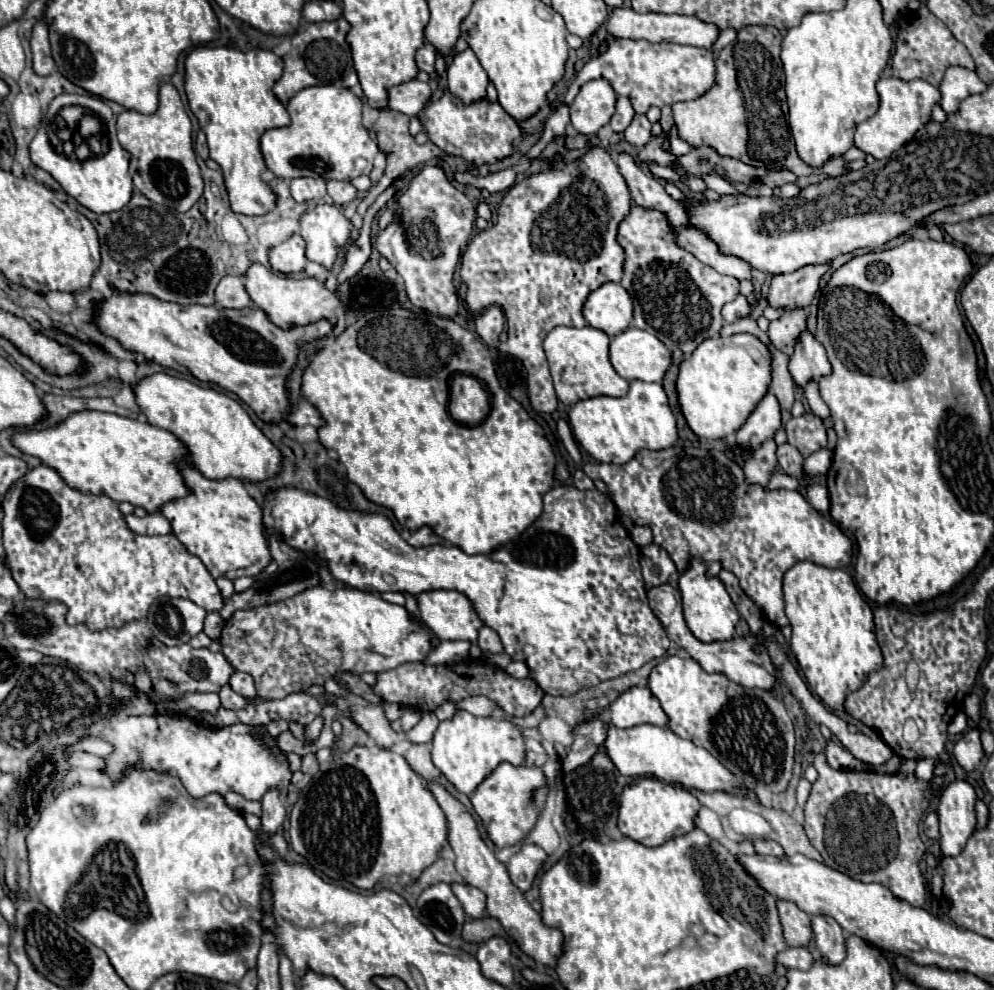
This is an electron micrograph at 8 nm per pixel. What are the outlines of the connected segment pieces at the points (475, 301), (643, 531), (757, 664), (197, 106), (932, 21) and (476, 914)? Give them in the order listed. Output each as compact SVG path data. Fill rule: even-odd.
M594 146L578 162L530 174L522 182L514 184L504 194L498 208L498 222L482 234L476 234L462 254L460 278L468 286L466 304L472 312L480 312L494 304L504 310L508 326L506 348L512 356L520 358L526 368L526 392L534 412L554 412L558 406L548 372L548 360L542 348L546 334L556 326L586 326L582 304L588 294L604 282L620 282L622 278L624 250L616 244L616 230L620 220L628 214L630 202L630 190L612 156L604 148Z
M634 526L634 530L630 532L632 540L638 544L638 546L648 546L652 542L652 530L650 526Z
M662 584L654 590L650 590L648 598L652 602L650 606L652 606L654 614L660 618L666 632L670 634L670 640L676 642L680 648L684 648L706 672L726 674L726 678L730 678L732 682L738 682L740 686L750 686L750 688L760 688L760 690L770 690L770 692L778 690L776 686L780 684L780 674L778 674L778 668L774 666L774 662L768 654L768 646L766 646L766 640L774 638L774 634L778 632L778 626L774 626L766 620L760 634L750 632L748 636L734 636L732 640L726 640L726 642L708 642L706 644L706 642L698 642L698 638L694 638L694 634L690 634L690 630L684 622L684 616L682 616L682 602L680 602L680 594L676 588L672 588L670 584ZM664 592L674 594L674 604L668 610L656 606L656 594L664 594Z
M226 44L222 48L210 48L210 46L198 46L194 48L186 60L184 60L184 88L188 96L190 110L200 122L200 128L204 130L208 138L208 148L210 148L210 158L216 160L224 172L224 184L228 190L230 206L238 214L266 214L268 210L274 208L274 194L272 190L262 182L260 172L266 170L262 152L260 152L260 136L268 128L278 128L278 126L288 126L290 124L290 114L282 106L282 102L276 98L272 92L272 84L282 76L282 58L276 56L272 50L262 50L262 48L252 48L248 52L242 52L240 48Z
M920 6L916 12L906 12L898 24L898 38L896 38L896 54L892 56L892 74L900 80L926 80L934 86L940 84L946 66L964 66L974 70L974 60L966 46L958 42L948 26L936 18L926 6Z
M452 884L452 890L456 894L456 898L462 902L464 912L472 918L480 918L484 914L484 906L486 906L486 896L482 890L468 886L468 884Z

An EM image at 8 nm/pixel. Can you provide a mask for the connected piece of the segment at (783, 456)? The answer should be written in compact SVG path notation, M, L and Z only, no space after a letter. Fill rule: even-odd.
M790 444L778 446L776 456L778 456L778 464L782 470L786 470L788 474L802 480L802 476L804 476L802 474L802 454L798 450L794 450L794 446L790 446Z

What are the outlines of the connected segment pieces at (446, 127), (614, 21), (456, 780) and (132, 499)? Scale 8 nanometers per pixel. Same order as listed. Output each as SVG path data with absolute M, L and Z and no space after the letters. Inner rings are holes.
M446 90L438 100L430 102L422 110L422 124L432 144L436 144L442 152L452 156L460 156L478 166L496 164L502 158L508 158L516 152L516 142L524 138L520 124L502 110L498 102L488 102L486 96L470 106L464 106L460 98L454 98L450 90Z
M614 8L610 20L606 20L608 36L612 38L630 38L630 40L648 40L648 42L672 42L672 44L688 44L688 46L700 46L710 48L714 40L718 38L718 28L714 24L706 24L692 16L680 16L680 14L638 14L632 8Z
M456 712L452 718L442 720L434 738L432 738L432 762L434 766L446 776L446 780L450 784L454 784L456 790L464 792L464 794L472 794L476 790L476 786L502 762L510 762L514 766L520 766L524 760L524 740L520 730L510 722L510 720L496 720L492 716L472 716L470 712Z
M84 410L70 414L54 428L18 432L14 434L14 444L26 454L42 458L68 486L90 494L104 492L116 502L142 506L148 514L160 512L166 502L190 494L180 470L180 466L190 466L182 442L178 442L174 434L142 420Z

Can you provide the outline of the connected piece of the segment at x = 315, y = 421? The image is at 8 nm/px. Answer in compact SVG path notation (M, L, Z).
M304 398L298 400L298 404L290 408L286 420L288 420L292 426L306 426L306 424L310 424L310 426L316 426L316 428L318 428L318 426L324 424L320 412L318 412L308 400L304 400Z

